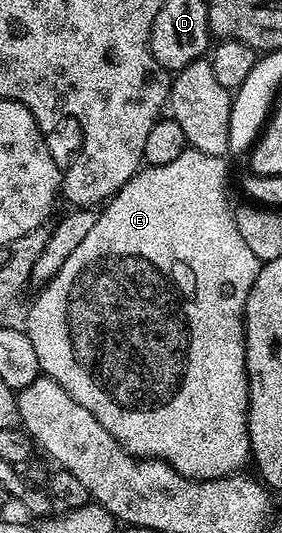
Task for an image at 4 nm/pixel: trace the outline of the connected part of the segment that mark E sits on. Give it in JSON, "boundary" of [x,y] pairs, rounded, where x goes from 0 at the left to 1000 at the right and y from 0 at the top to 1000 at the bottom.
{"boundary":[[[663,274],[652,289],[638,289],[638,296],[621,296],[617,302],[596,304],[582,311],[507,313],[408,368],[372,377],[369,388],[348,398],[340,424],[326,424],[326,432],[312,432],[298,454],[284,454],[284,462],[270,462],[259,477],[241,477],[241,492],[227,492],[227,499],[213,499],[202,514],[124,553],[135,557],[124,559],[121,572],[110,574],[106,587],[92,593],[92,608],[85,606],[85,621],[99,627],[113,651],[128,657],[145,704],[181,705],[199,719],[227,724],[227,732],[241,732],[241,739],[255,739],[255,747],[270,747],[270,754],[284,754],[284,762],[298,762],[298,769],[312,769],[312,777],[326,777],[326,784],[340,784],[340,792],[355,792],[355,799],[369,799],[369,807],[383,807],[383,814],[397,814],[397,822],[411,822],[411,829],[426,829],[426,837],[440,837],[447,848],[465,848],[475,856],[496,856],[521,863],[574,863],[681,901],[777,901],[787,893],[826,893],[855,880],[844,876],[869,863],[876,869],[890,861],[887,824],[872,797],[876,732],[883,728],[872,715],[872,568],[879,567],[879,552],[908,529],[922,490],[908,484],[908,477],[894,477],[890,465],[865,456],[865,447],[851,447],[851,432],[837,432],[830,390],[823,381],[816,383],[812,371],[801,370],[801,304],[784,293],[723,289],[709,281]]]}

